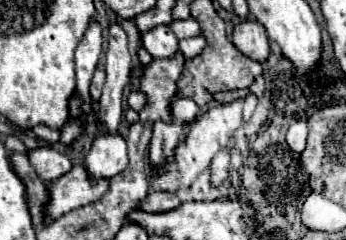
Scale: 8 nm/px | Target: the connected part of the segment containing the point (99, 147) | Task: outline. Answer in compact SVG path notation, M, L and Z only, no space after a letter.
M100 135L84 161L92 177L114 177L128 165L126 141L120 135Z

